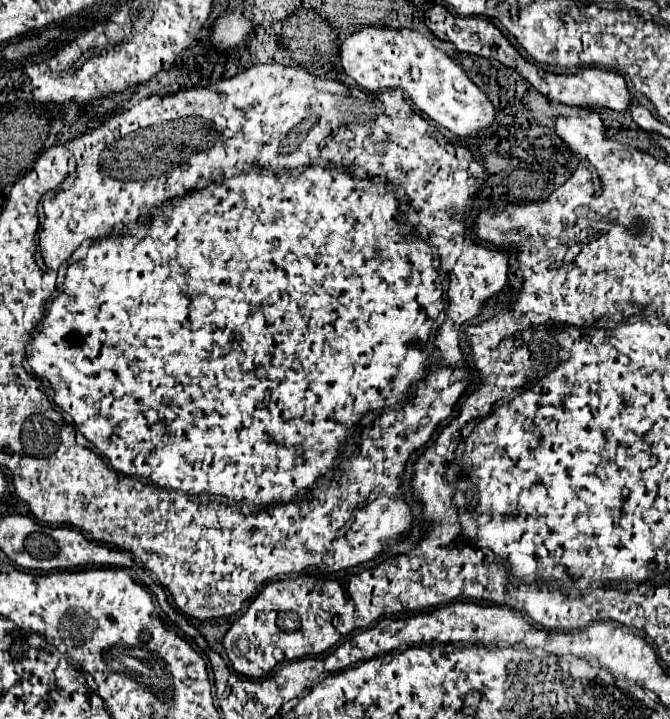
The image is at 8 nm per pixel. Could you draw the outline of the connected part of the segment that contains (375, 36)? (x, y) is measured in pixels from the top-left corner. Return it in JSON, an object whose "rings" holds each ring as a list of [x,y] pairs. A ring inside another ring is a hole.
{"rings":[[[365,26],[341,42],[339,62],[347,76],[371,92],[381,88],[405,90],[425,116],[457,136],[471,136],[493,122],[495,110],[487,96],[467,78],[461,66],[415,30]]]}

